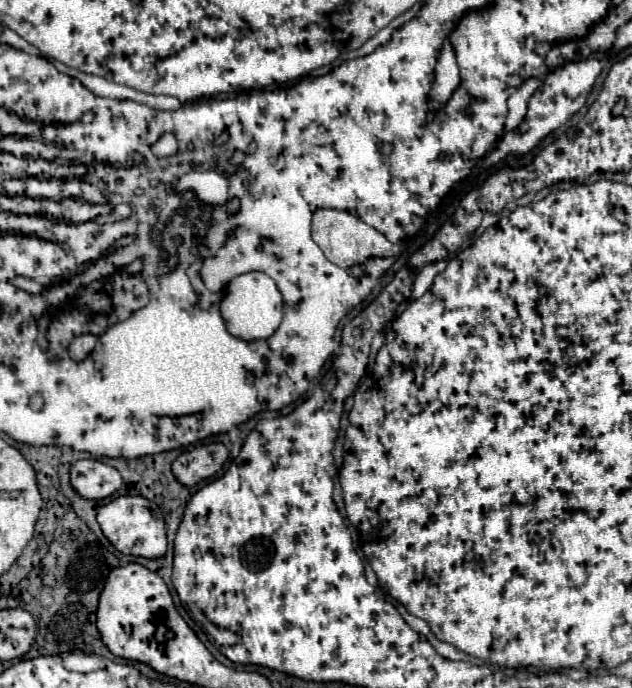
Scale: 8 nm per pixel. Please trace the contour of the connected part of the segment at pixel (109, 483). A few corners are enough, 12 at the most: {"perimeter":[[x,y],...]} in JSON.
{"perimeter":[[97,459],[71,465],[83,499],[107,499],[121,489],[115,467]]}

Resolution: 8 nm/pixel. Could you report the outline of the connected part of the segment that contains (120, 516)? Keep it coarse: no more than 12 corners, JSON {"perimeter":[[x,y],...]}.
{"perimeter":[[123,495],[97,513],[125,555],[157,559],[167,537],[145,497]]}

